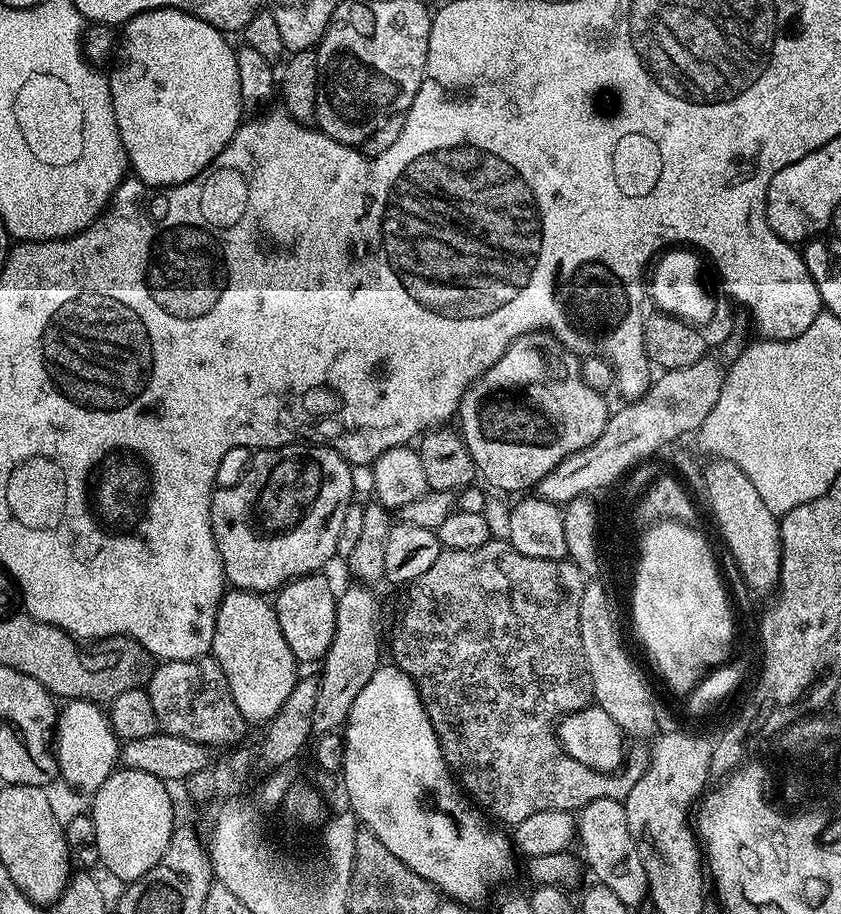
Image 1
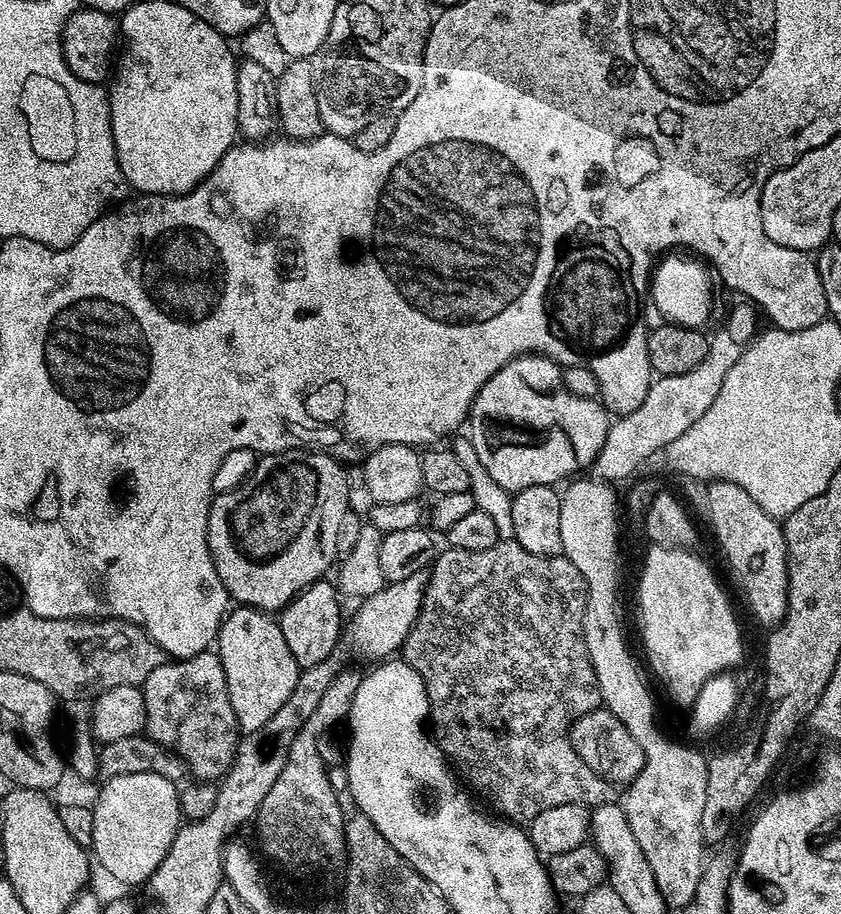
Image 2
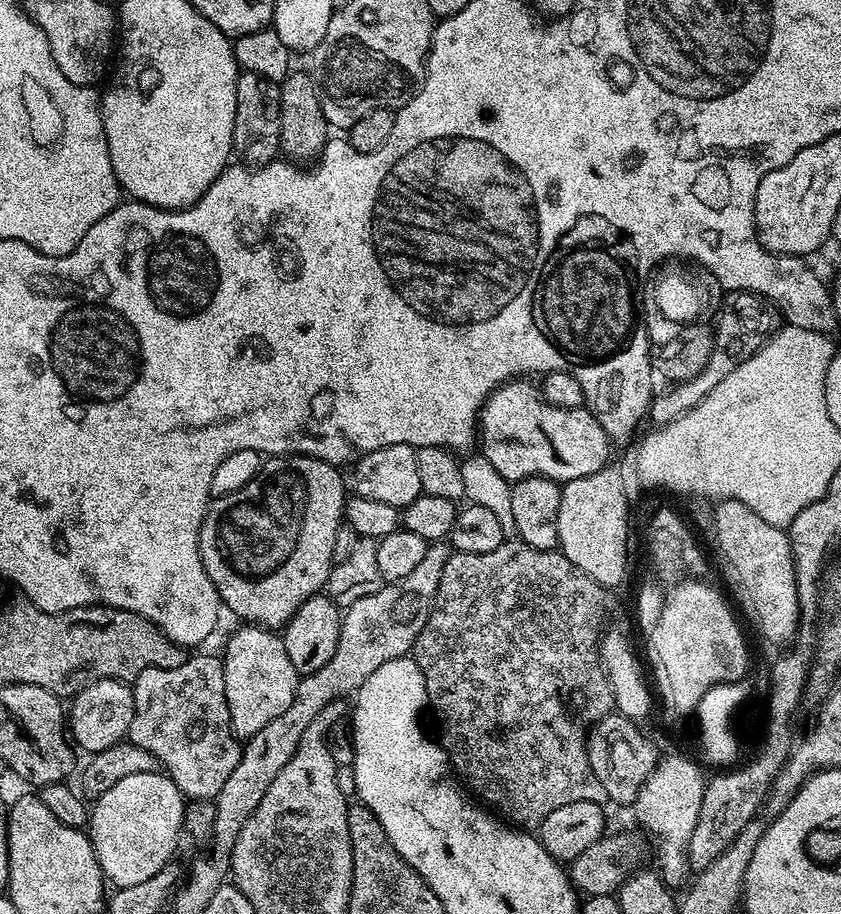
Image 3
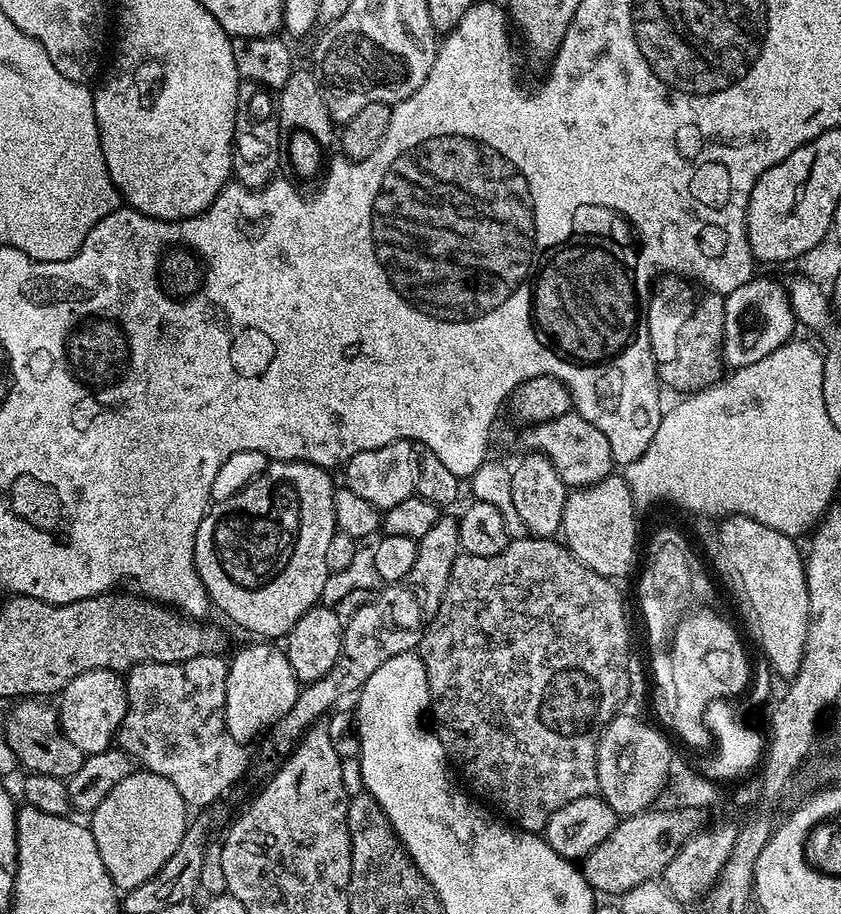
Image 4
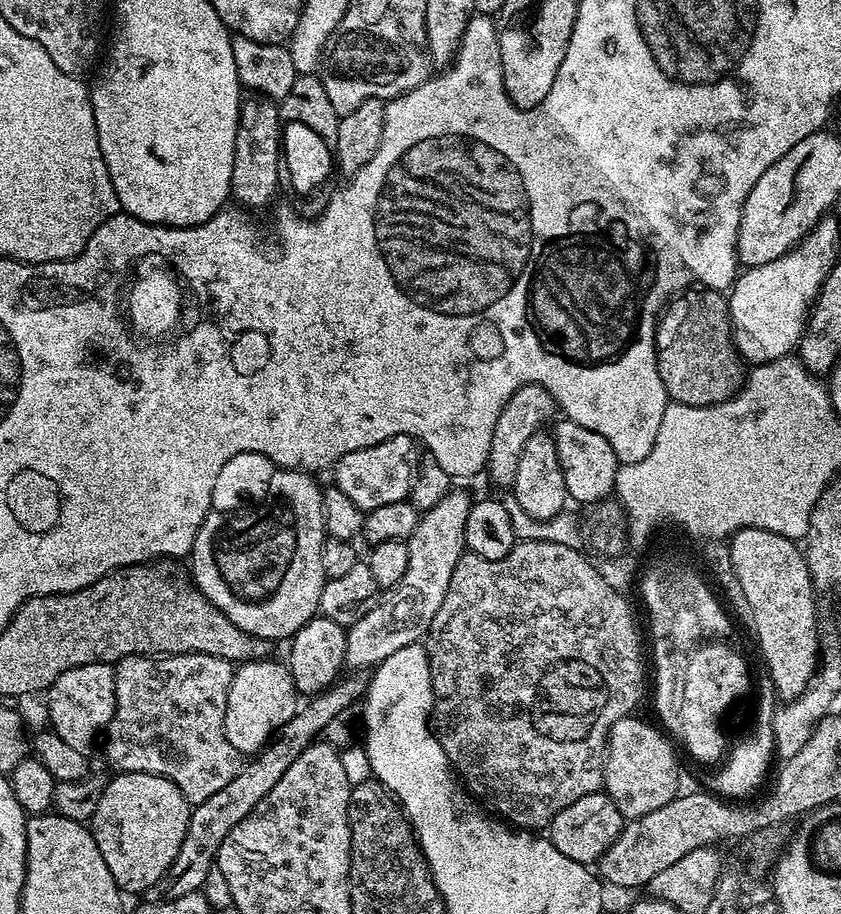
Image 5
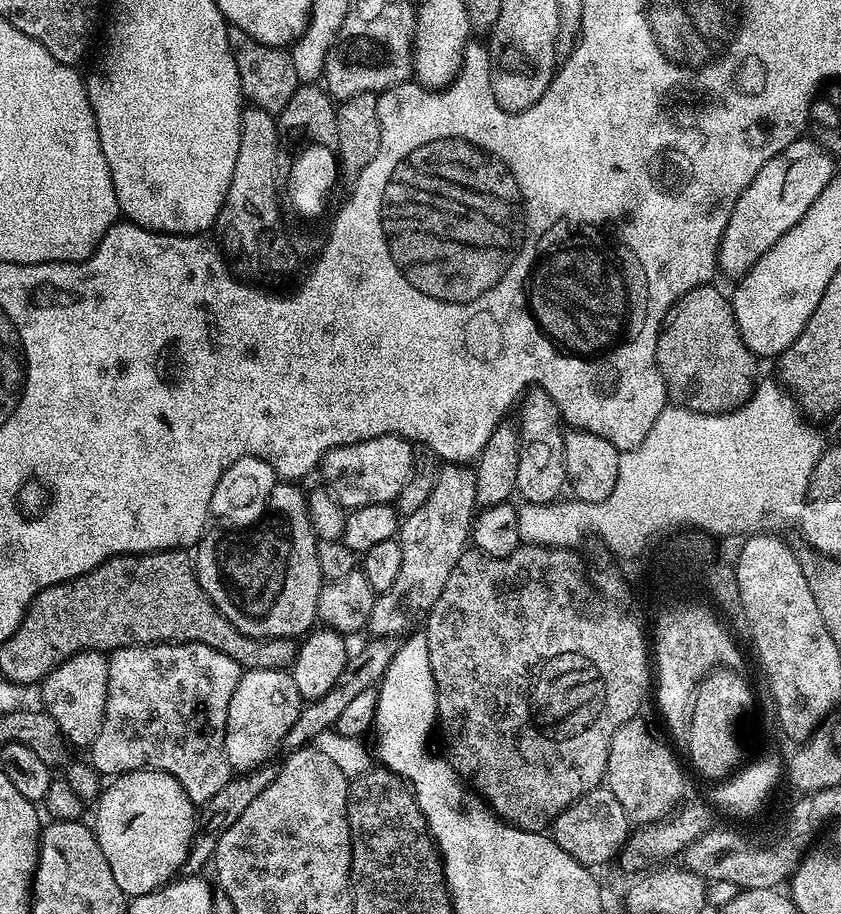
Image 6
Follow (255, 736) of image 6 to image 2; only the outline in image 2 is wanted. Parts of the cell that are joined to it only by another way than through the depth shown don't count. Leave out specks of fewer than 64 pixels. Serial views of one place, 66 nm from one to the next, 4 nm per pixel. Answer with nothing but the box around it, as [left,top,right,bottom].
[215,607,302,734]

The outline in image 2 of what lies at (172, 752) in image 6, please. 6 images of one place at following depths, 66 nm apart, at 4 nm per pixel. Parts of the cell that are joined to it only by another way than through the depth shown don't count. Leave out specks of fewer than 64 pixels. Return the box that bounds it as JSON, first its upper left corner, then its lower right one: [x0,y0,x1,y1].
[142,650,242,781]

